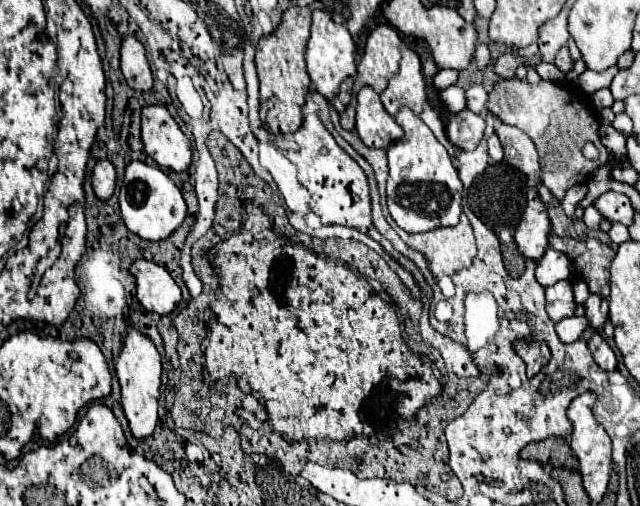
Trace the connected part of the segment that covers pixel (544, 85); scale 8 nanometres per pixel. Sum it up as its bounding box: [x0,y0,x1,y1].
[487,79,609,201]

